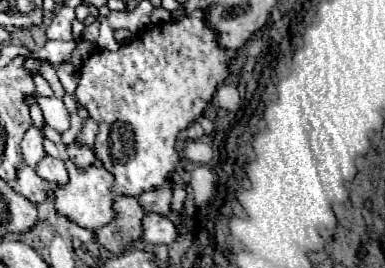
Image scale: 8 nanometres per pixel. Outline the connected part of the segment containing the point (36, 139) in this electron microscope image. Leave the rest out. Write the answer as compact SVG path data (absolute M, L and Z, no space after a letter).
M29 128L21 140L21 156L25 160L25 166L29 168L35 168L37 162L45 156L45 150L43 150L43 134L41 130L37 128Z

